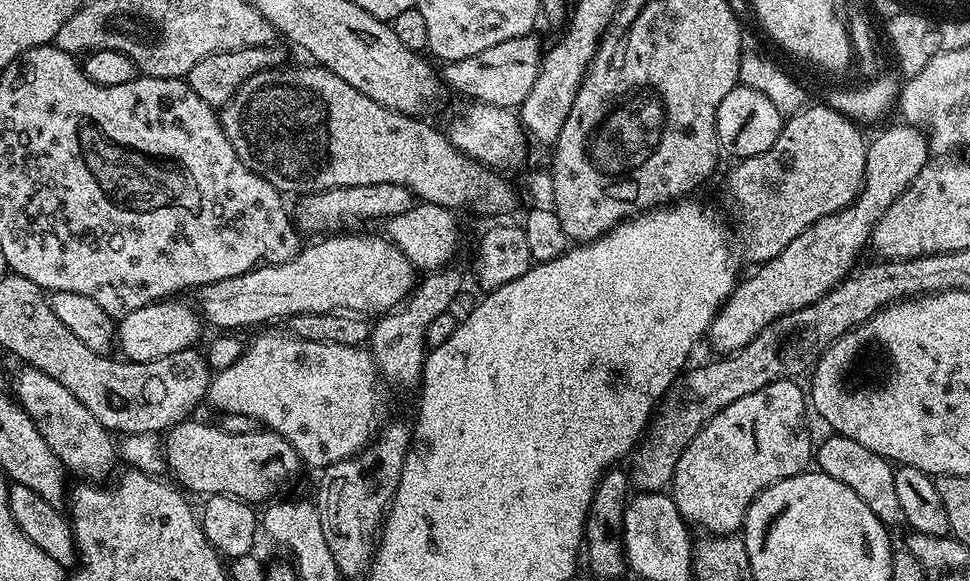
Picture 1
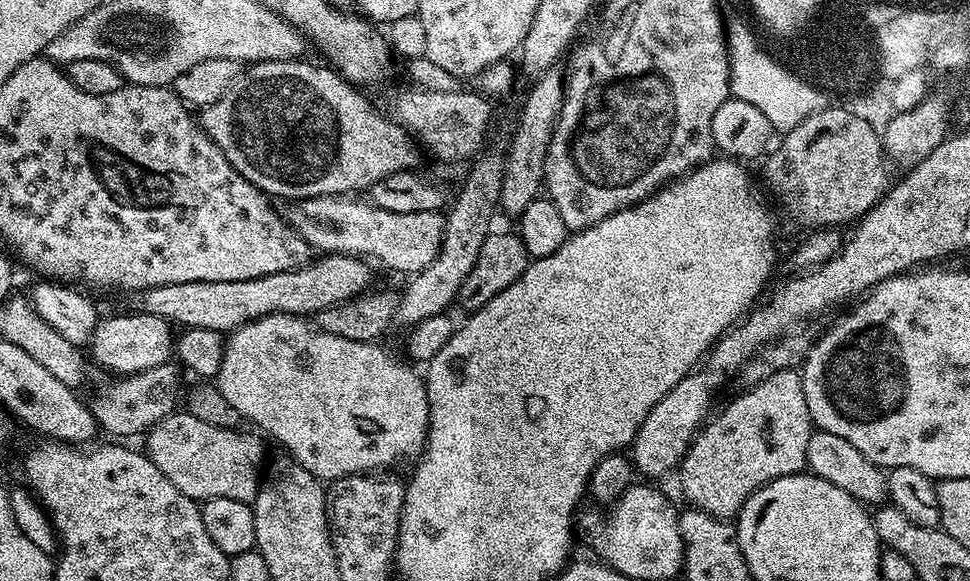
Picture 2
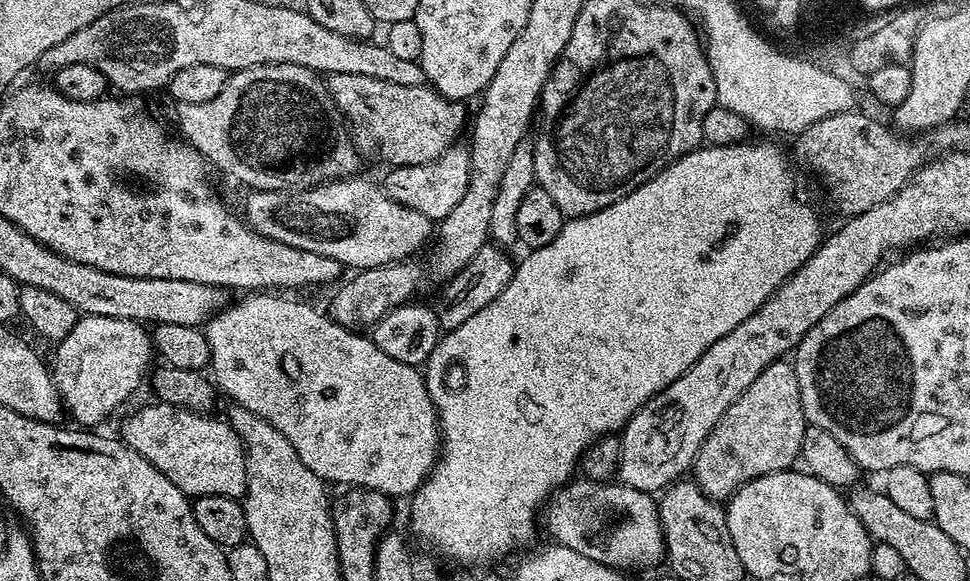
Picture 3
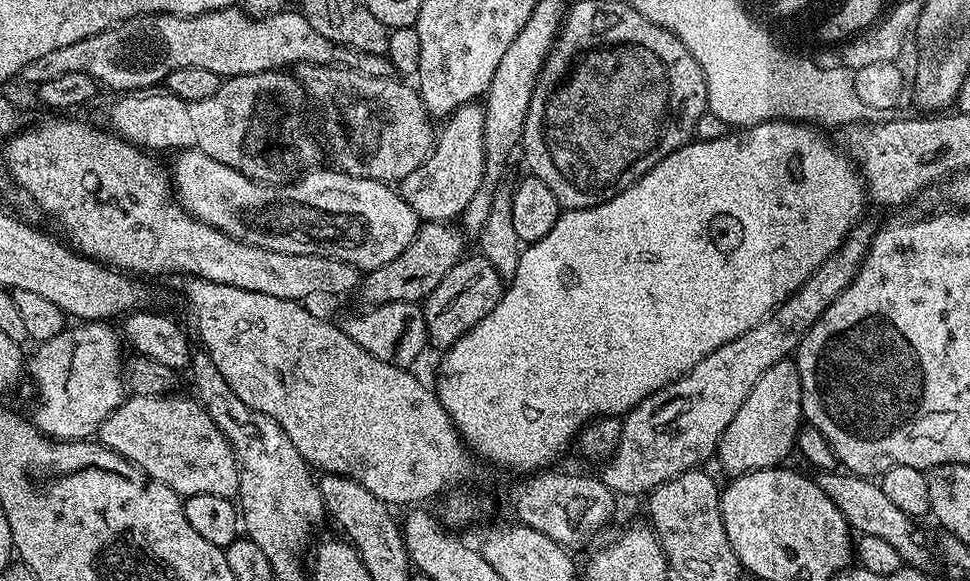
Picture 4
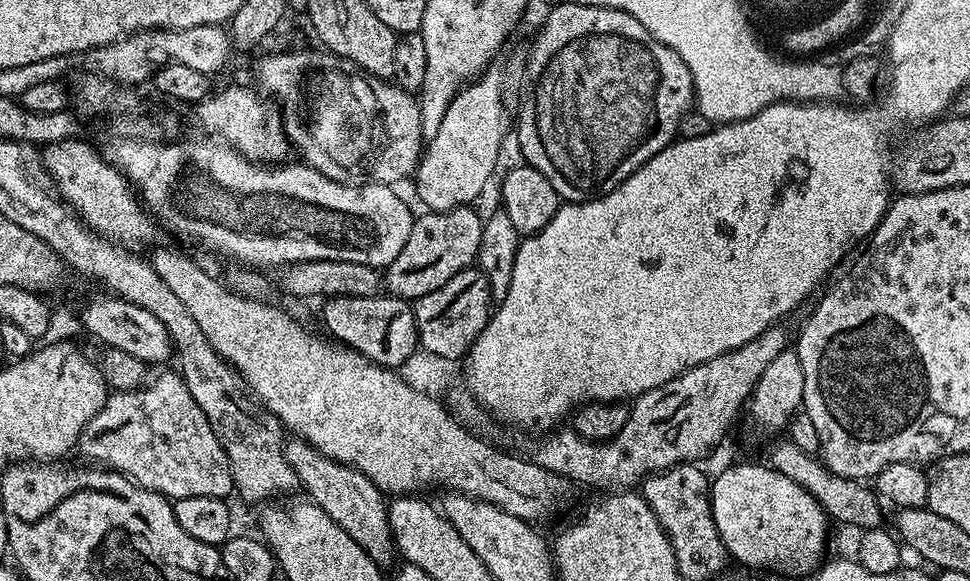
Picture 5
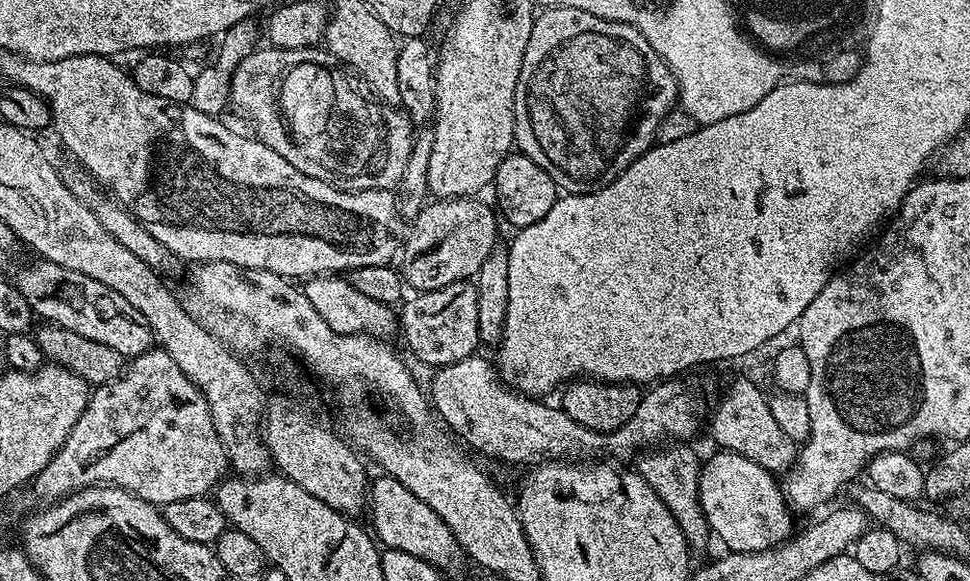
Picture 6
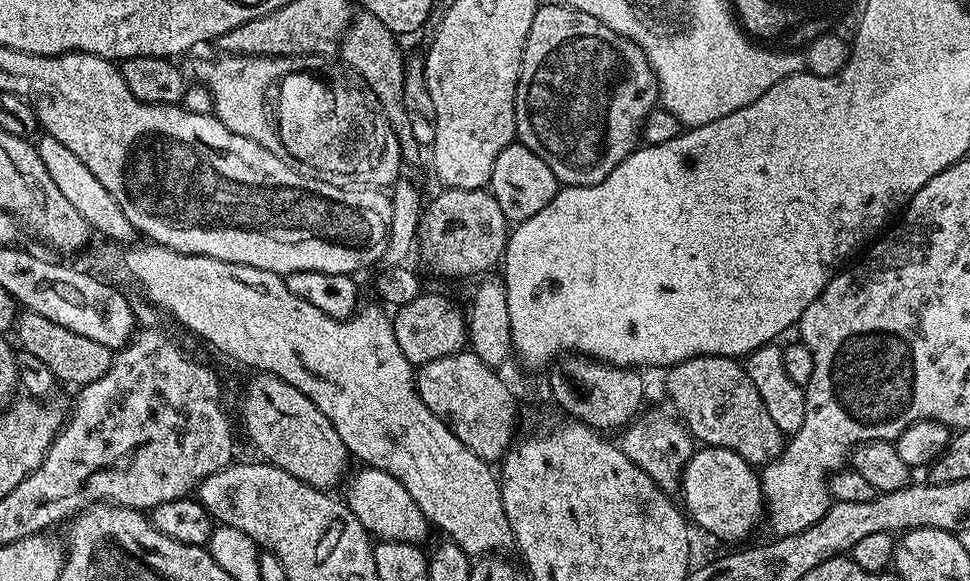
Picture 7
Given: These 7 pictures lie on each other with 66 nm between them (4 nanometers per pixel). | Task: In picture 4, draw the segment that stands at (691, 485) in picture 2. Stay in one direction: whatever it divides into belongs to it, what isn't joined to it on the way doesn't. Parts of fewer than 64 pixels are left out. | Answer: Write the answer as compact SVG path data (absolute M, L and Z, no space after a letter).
M787 359L770 366L770 370L758 378L754 390L746 394L746 402L742 402L738 414L730 418L730 426L726 426L720 439L718 461L728 471L727 475L741 476L754 470L783 465L787 461L784 459L793 455L803 414L802 386L795 363Z

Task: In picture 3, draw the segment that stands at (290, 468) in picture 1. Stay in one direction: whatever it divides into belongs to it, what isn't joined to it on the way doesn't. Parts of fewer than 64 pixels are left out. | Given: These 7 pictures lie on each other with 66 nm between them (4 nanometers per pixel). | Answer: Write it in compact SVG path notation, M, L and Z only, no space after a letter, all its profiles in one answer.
M151 402L145 408L140 408L124 424L122 439L130 445L150 466L154 466L178 490L182 490L190 498L197 496L230 496L243 497L246 490L246 462L244 461L244 443L240 441L240 435L229 426L227 419L203 412L191 412L185 408L175 408L169 404Z

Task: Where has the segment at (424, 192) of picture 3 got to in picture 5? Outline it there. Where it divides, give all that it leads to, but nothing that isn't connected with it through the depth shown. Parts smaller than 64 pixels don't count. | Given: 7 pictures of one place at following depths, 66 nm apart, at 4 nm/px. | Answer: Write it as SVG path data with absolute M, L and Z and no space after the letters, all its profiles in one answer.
M485 71L457 92L446 118L442 118L442 126L438 126L438 134L427 141L414 173L416 196L425 209L445 212L475 205L496 172L504 135L510 132L510 116L508 120L504 109L504 80L492 71Z

